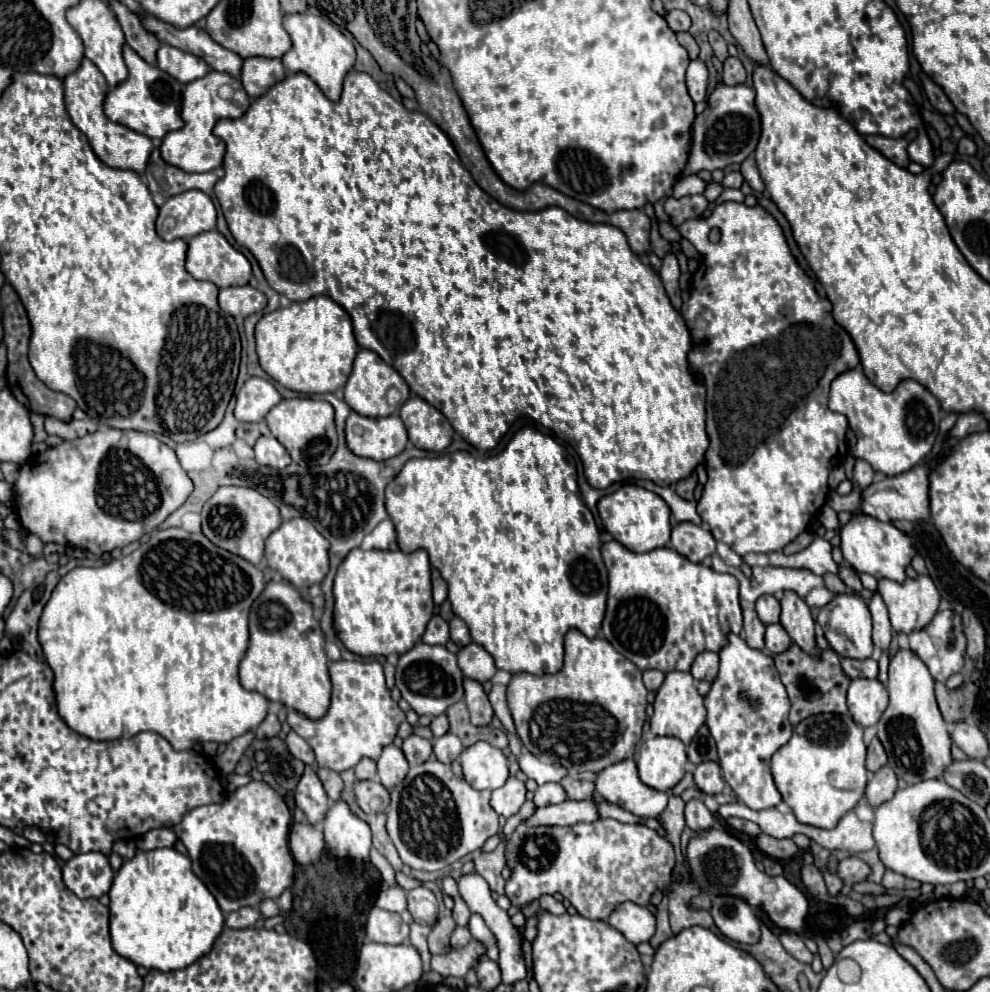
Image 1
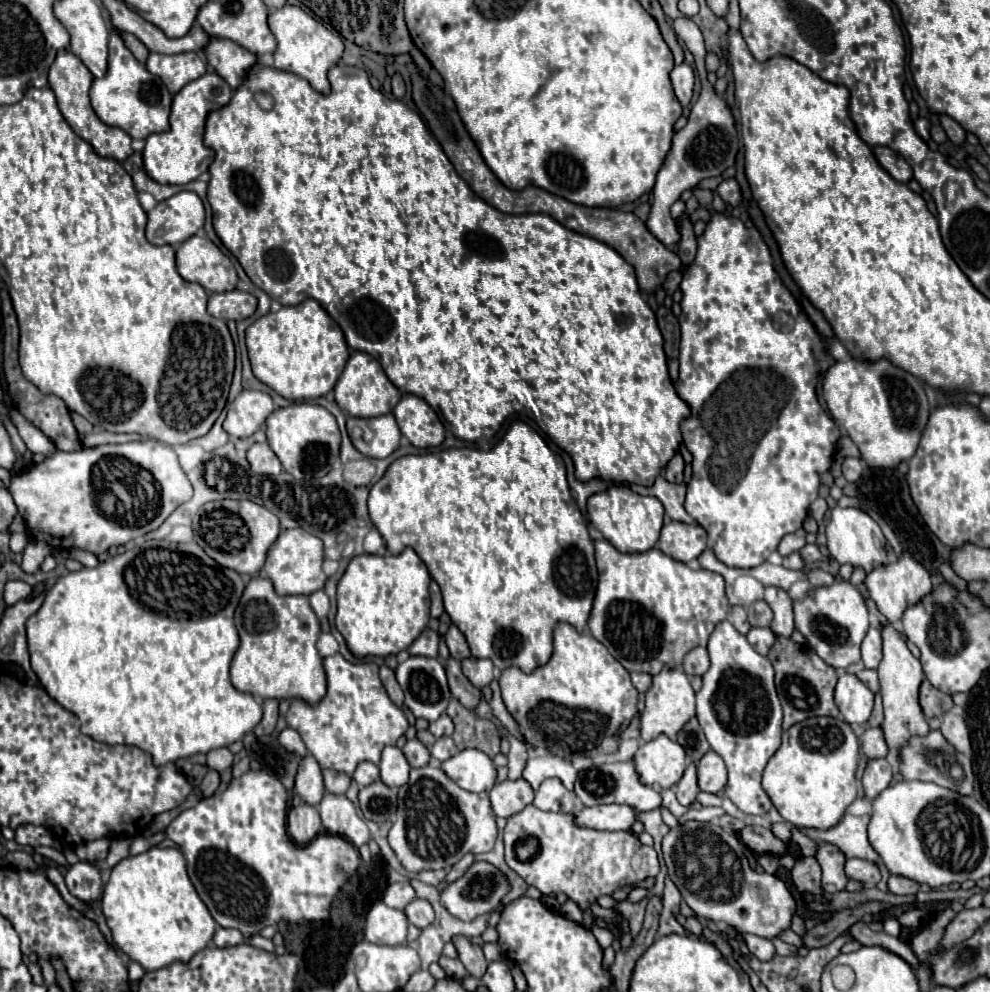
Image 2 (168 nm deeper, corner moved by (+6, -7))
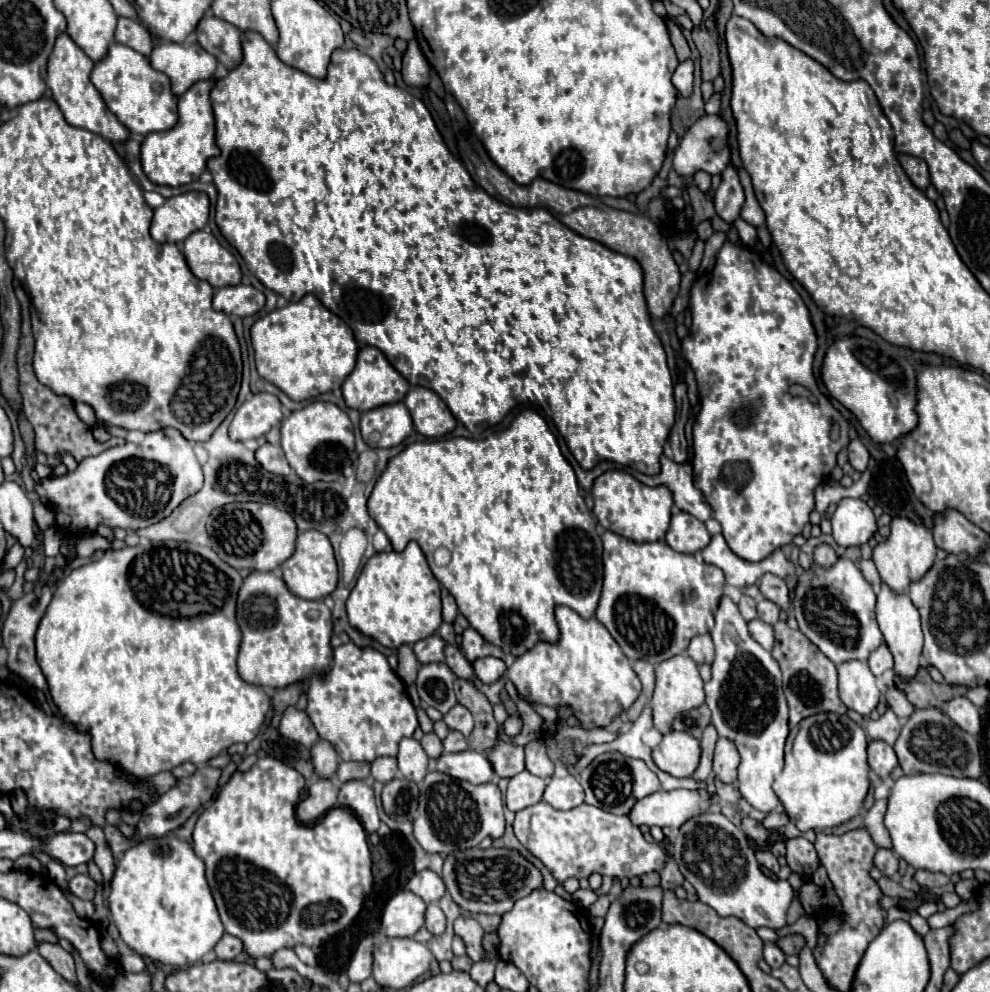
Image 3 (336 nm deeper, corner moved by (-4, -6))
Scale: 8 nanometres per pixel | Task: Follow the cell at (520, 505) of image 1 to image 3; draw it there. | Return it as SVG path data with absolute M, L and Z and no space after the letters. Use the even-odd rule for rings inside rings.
M524 410L520 412L512 424L488 438L470 440L470 438L446 438L446 440L428 440L428 442L412 442L400 454L396 454L376 480L372 494L368 496L368 512L372 514L374 522L386 532L392 548L402 552L410 540L416 540L422 552L428 558L428 564L436 576L436 580L448 588L448 592L456 598L458 610L468 618L470 626L478 630L488 642L500 646L506 654L520 656L526 650L534 648L536 642L556 642L560 632L555 620L554 606L564 604L578 612L582 618L592 618L600 600L602 590L602 540L596 532L596 520L584 504L584 498L578 492L578 482L572 466L562 456L556 436L548 430L546 420L534 412Z

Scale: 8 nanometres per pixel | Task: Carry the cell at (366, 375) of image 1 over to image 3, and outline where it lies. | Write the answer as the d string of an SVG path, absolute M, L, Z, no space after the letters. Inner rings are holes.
M364 346L358 352L358 362L354 370L348 374L348 378L342 384L342 394L344 394L344 402L348 408L366 412L384 404L404 400L408 388L410 388L408 380L386 360L386 356L380 350L376 350L374 346Z

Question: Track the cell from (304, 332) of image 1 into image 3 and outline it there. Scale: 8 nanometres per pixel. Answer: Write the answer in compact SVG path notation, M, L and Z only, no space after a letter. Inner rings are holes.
M306 294L302 300L256 320L250 328L250 338L258 374L298 402L338 388L352 372L358 356L352 330L342 318L324 308L314 294Z

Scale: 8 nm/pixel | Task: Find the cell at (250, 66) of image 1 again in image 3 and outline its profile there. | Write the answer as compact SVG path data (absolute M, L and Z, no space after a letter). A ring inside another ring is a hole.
M204 16L196 28L196 38L228 70L242 60L242 32L222 18Z

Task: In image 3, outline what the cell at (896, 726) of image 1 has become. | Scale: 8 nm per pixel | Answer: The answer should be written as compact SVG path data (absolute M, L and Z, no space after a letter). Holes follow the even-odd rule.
M882 582L876 602L876 622L880 632L884 634L884 642L894 656L894 670L902 678L910 680L920 668L920 652L922 652L922 628L920 628L920 614L908 594L892 594L892 588Z

